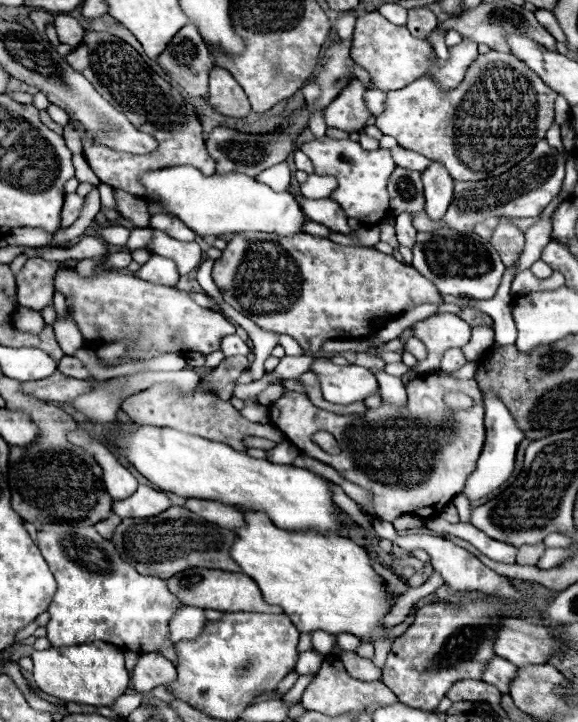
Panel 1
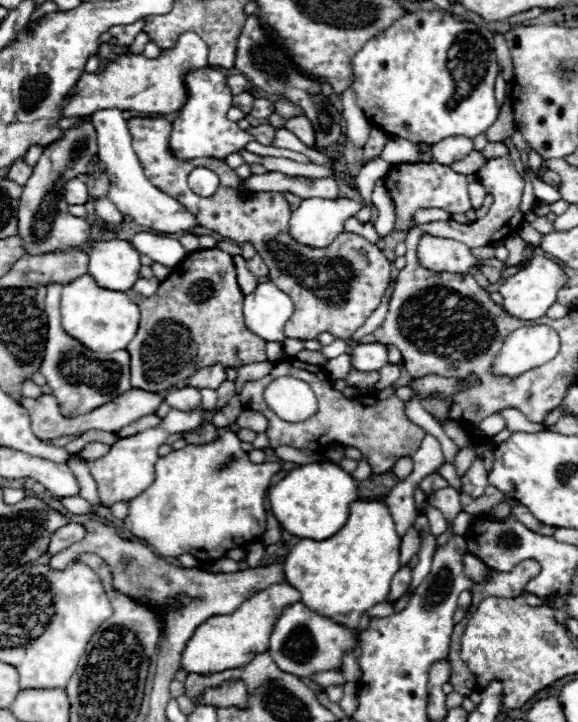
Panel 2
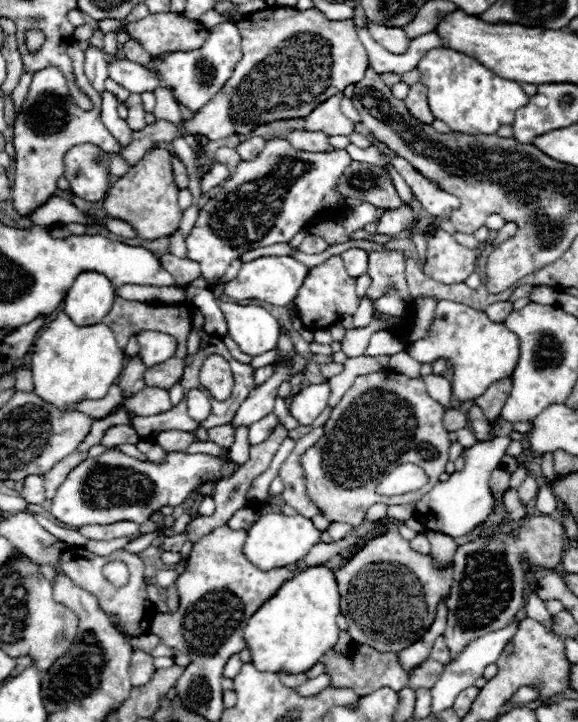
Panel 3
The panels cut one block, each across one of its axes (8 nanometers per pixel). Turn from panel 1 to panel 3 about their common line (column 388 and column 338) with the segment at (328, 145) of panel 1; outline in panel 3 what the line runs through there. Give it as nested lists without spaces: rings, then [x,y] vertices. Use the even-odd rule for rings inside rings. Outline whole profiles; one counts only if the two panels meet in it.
[[[286,140],[266,142],[266,148],[252,162],[242,160],[236,172],[222,184],[222,190],[204,204],[192,232],[186,236],[188,258],[202,266],[202,276],[206,280],[214,280],[220,278],[232,264],[232,260],[240,258],[244,252],[252,248],[290,242],[302,228],[324,216],[324,212],[332,214],[338,210],[338,196],[334,192],[334,184],[336,178],[350,164],[352,158],[346,150],[336,150],[336,154],[312,154],[292,148]]]

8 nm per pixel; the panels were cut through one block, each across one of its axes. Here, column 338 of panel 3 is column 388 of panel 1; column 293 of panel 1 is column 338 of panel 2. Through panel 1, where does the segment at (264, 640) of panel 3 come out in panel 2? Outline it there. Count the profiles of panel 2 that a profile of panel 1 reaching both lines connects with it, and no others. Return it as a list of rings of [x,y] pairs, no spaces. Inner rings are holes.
[[[356,500],[350,506],[350,516],[344,528],[340,528],[334,536],[320,542],[306,538],[290,548],[286,558],[286,582],[302,594],[302,602],[310,610],[326,614],[350,628],[356,628],[362,612],[388,598],[392,576],[400,570],[400,544],[402,538],[396,532],[396,524],[386,504],[380,500]]]

